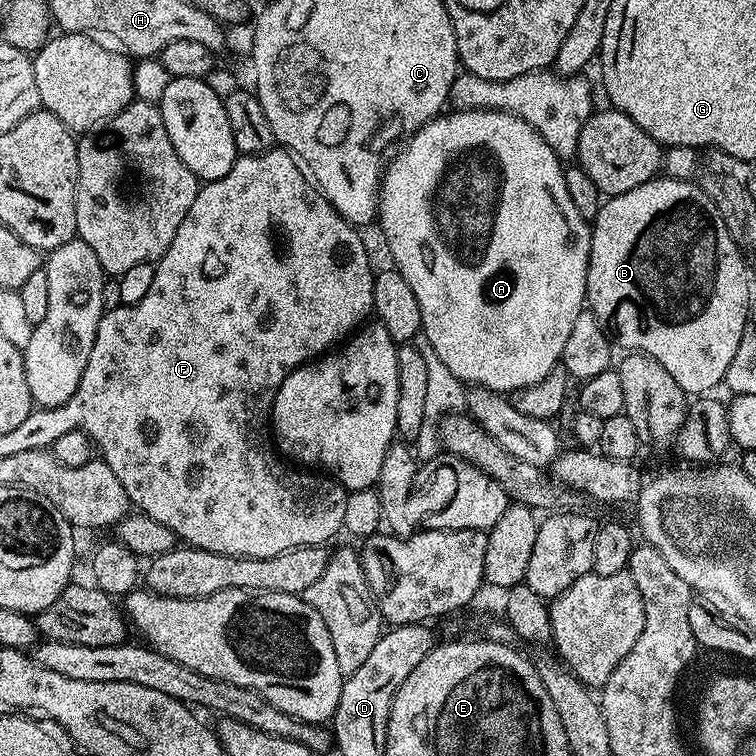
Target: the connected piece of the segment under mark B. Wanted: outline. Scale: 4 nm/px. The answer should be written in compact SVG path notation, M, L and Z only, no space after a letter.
M657 178L638 186L634 190L626 190L626 194L618 194L605 199L600 206L600 213L596 220L591 221L592 241L590 242L590 262L588 263L588 294L586 304L594 314L594 318L608 322L608 319L619 310L623 304L633 304L640 311L640 324L628 324L621 330L620 336L624 339L625 349L643 352L645 356L654 358L666 366L670 378L682 386L685 394L708 394L715 384L719 385L726 374L726 366L734 358L734 350L738 350L738 342L742 342L742 334L749 327L748 298L748 272L744 269L742 249L735 238L728 233L726 222L720 216L719 210L710 202L710 198L704 192L699 183L686 180L669 180Z

